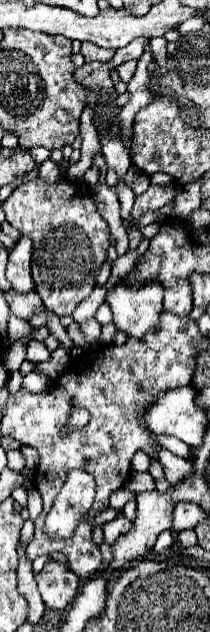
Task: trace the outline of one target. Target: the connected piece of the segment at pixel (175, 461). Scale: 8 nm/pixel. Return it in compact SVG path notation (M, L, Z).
M159 447L159 453L155 457L157 457L157 461L161 463L161 467L165 471L165 479L173 485L179 483L183 477L193 473L193 463L189 459L181 459L181 457L173 455L171 451L167 451L163 447Z

